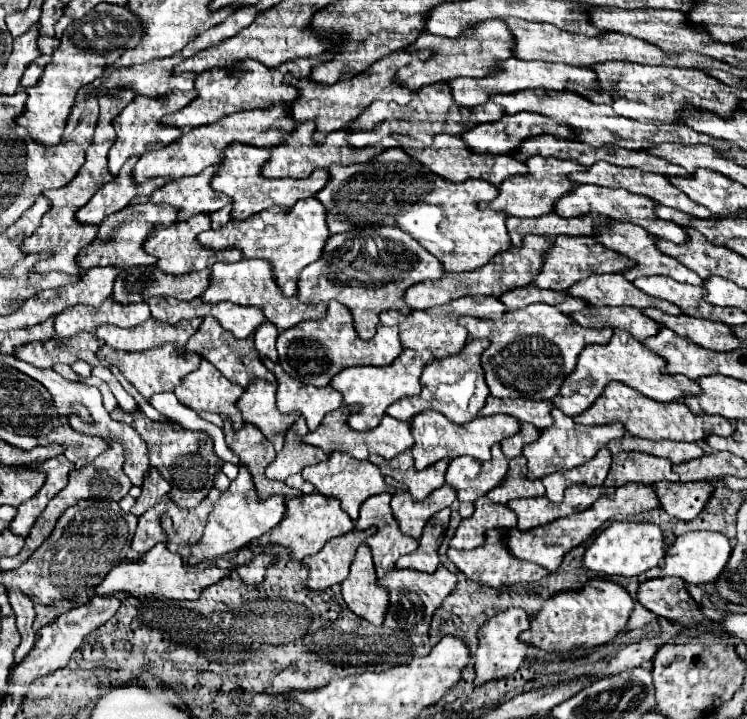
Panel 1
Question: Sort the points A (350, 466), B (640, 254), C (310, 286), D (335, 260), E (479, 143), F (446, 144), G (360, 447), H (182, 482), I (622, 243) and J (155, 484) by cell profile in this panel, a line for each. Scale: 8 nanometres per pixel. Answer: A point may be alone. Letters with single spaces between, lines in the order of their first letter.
A
B I
C D
E
F
G
H
J

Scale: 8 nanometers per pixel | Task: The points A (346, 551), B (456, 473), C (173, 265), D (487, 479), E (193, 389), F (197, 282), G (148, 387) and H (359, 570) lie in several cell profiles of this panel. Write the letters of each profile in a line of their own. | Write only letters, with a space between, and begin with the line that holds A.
A
B D
C
E
F
G
H

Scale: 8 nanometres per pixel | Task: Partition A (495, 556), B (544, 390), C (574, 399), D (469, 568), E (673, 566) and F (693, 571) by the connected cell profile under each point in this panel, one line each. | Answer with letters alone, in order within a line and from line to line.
A D
B
C
E F

